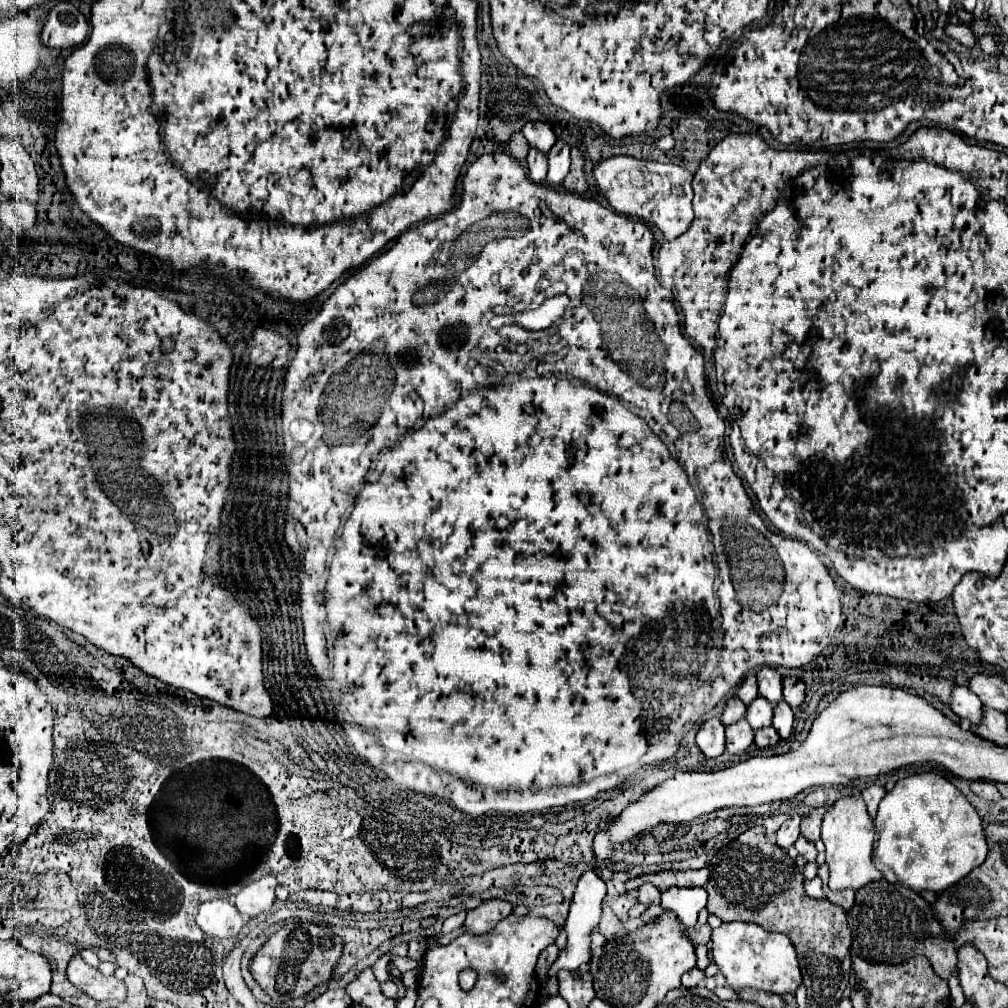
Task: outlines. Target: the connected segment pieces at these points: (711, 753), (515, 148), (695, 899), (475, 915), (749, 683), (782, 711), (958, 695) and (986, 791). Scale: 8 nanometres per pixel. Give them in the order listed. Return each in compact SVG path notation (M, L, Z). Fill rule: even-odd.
M708 719L702 723L696 735L696 743L706 757L720 757L726 751L724 725L718 719Z
M522 133L514 135L514 137L510 139L508 147L510 147L510 153L512 153L518 161L524 161L524 159L526 159L526 155L528 155L528 151L530 151L530 145L526 143L526 139L524 139L524 135L522 135Z
M672 887L668 891L662 891L662 907L670 909L682 919L684 927L694 927L698 913L706 907L708 893L702 887Z
M488 899L466 915L466 931L470 935L488 935L502 919L512 913L512 905L502 899Z
M750 673L750 675L744 677L744 681L742 681L742 685L738 687L736 695L738 695L738 699L744 701L746 705L750 705L750 703L758 697L758 683L756 683L756 675L754 675L754 673Z
M786 701L774 705L774 721L772 721L774 729L778 731L778 735L782 739L788 739L792 733L792 725L794 725L794 713L792 709L786 705Z
M956 687L952 693L952 711L962 717L968 719L972 725L982 723L982 703L978 699L978 695L974 695L968 687Z
M974 781L970 785L970 789L972 789L972 793L976 793L978 797L982 797L986 801L1000 801L1002 799L1002 795L998 793L996 785L994 783L988 783L988 781Z

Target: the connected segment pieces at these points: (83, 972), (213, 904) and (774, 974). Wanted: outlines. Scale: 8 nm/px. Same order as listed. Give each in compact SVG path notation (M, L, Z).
M74 957L70 961L68 979L94 999L102 999L102 995L108 995L116 1001L126 999L126 985L122 981L116 977L104 977L98 969L92 969L88 963L84 963L82 957Z
M206 901L200 905L196 915L196 925L212 939L236 939L244 927L238 909L226 901Z
M722 923L714 929L714 953L712 953L718 971L726 977L726 983L738 989L762 989L778 995L796 993L802 985L802 975L798 967L798 957L792 941L782 933L764 931L756 923Z

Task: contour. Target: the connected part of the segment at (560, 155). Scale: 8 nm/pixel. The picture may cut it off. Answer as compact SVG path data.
M556 141L556 145L548 153L548 185L560 185L570 169L570 147L564 141Z

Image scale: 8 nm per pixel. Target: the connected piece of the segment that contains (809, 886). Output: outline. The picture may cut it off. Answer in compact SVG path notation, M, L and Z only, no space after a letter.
M814 877L812 881L804 881L804 891L806 895L810 897L818 897L818 899L824 899L824 891L822 891L822 881L818 877Z

